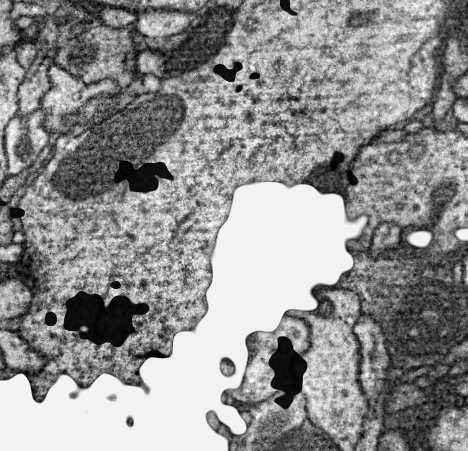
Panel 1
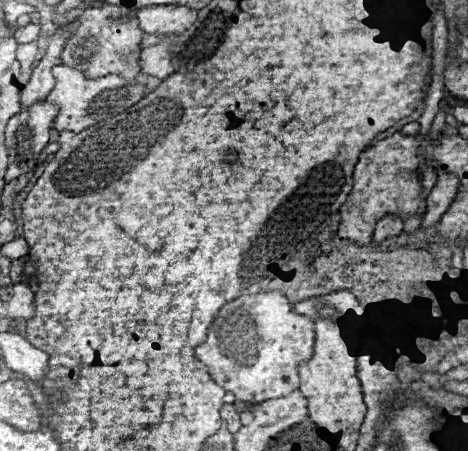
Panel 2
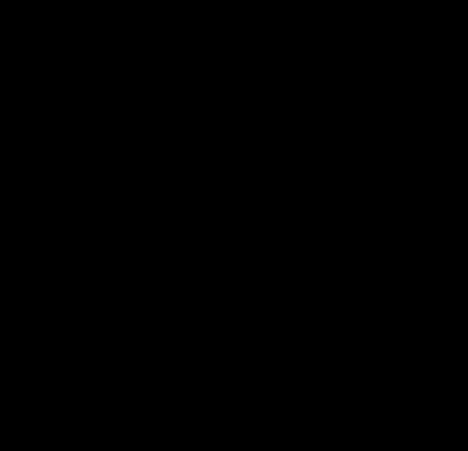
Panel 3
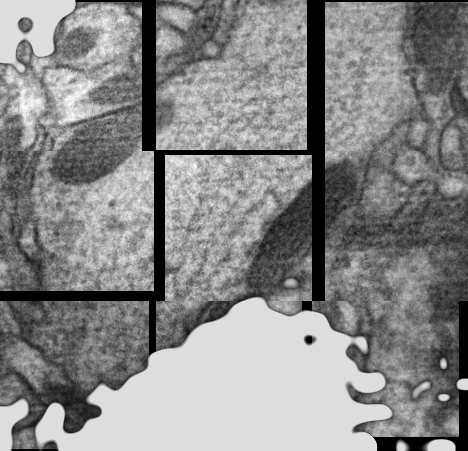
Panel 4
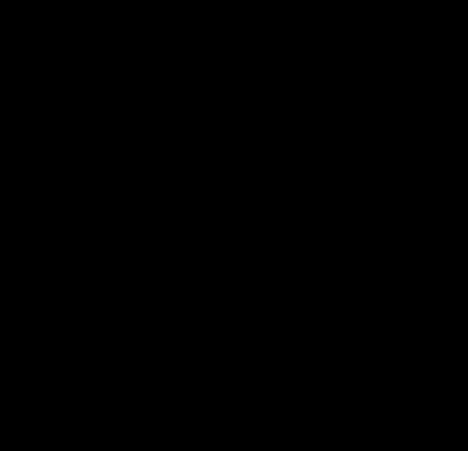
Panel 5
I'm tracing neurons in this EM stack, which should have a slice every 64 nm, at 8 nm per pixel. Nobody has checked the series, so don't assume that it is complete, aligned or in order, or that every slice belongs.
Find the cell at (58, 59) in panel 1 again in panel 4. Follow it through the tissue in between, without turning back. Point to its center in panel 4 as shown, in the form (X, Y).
(104, 32)

